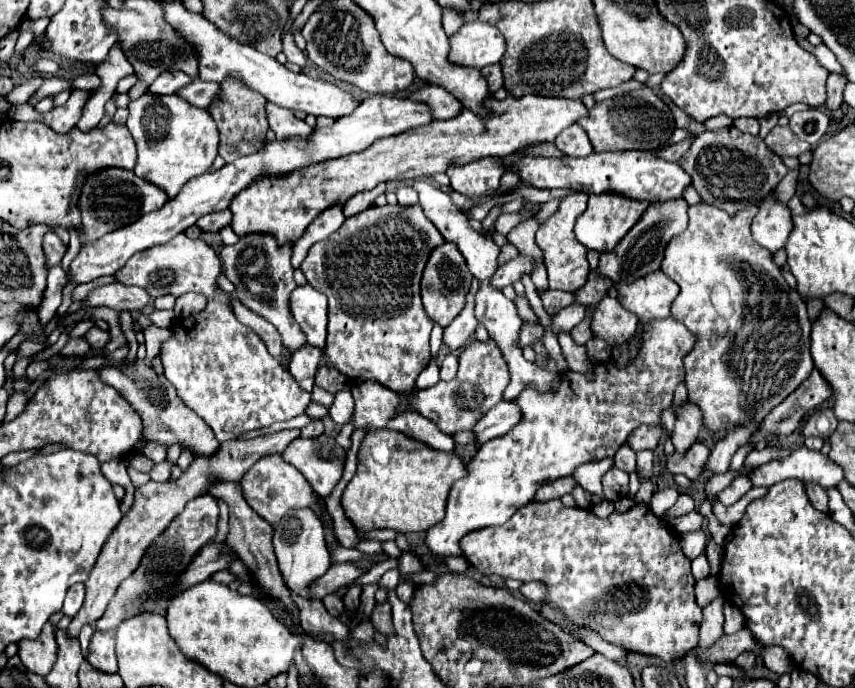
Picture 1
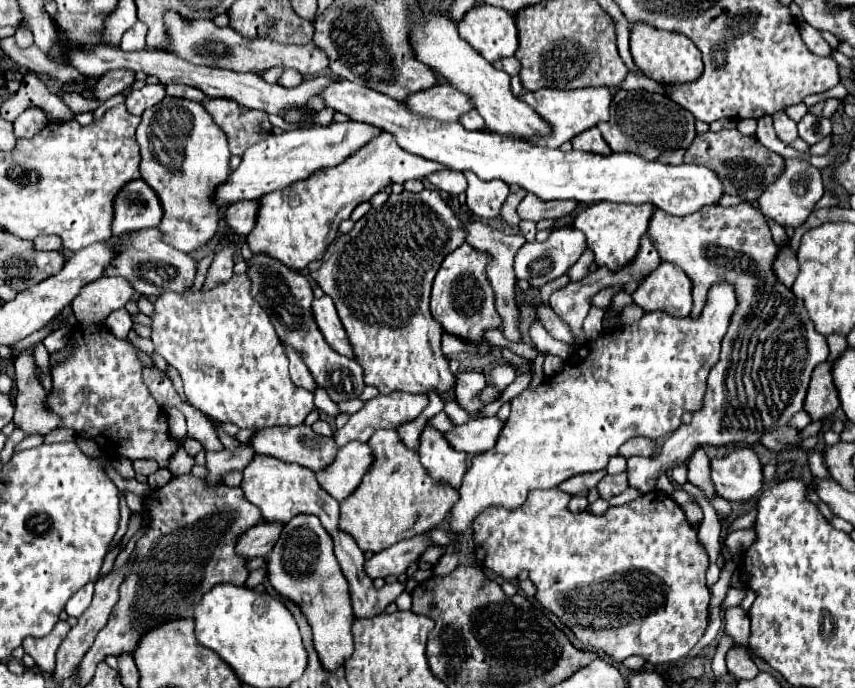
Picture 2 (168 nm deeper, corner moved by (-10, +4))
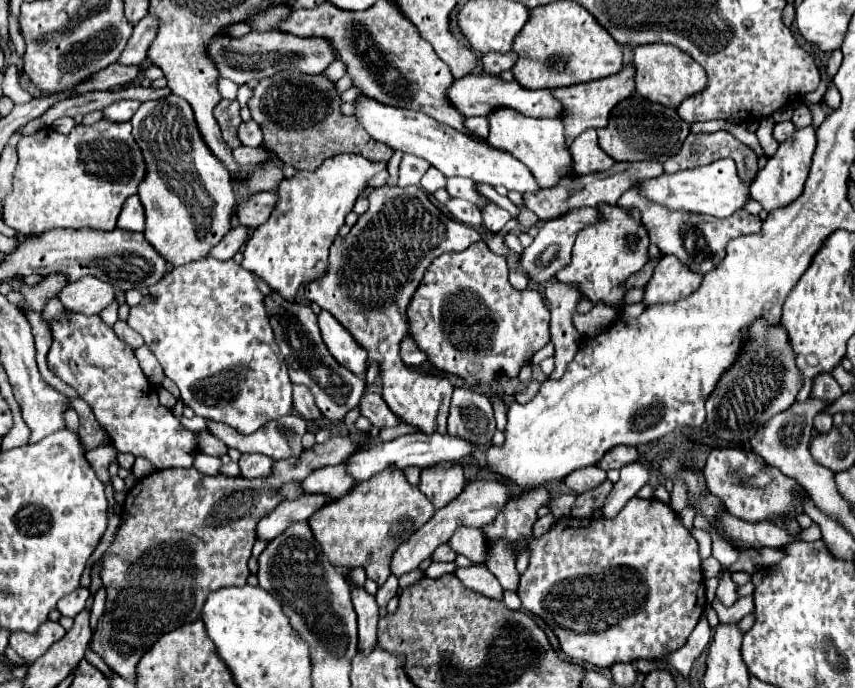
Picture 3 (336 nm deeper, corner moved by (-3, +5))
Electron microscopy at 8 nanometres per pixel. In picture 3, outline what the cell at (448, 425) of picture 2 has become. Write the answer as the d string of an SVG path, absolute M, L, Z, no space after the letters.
M367 391L359 401L359 411L363 417L367 417L375 427L395 427L401 425L401 421L389 411L389 407L383 403L383 397L375 391Z

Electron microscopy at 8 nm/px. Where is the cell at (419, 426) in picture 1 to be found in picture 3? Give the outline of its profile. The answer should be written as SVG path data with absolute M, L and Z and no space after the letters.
M439 463L433 467L421 469L419 491L429 497L435 509L445 507L453 501L465 487L463 469L453 463Z

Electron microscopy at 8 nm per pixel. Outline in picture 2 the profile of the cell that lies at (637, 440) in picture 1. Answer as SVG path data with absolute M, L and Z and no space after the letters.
M630 438L620 446L618 450L620 456L630 458L630 456L654 456L656 454L656 442L648 442L648 438Z

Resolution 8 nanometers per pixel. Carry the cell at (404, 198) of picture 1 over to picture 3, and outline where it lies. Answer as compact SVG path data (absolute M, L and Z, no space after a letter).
M403 155L401 167L399 167L399 185L419 185L419 179L429 169L427 161L421 161L415 155Z

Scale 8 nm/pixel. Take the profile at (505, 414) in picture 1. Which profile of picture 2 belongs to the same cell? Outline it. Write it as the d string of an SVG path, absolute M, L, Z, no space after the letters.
M498 416L476 418L462 426L456 426L452 432L446 434L446 438L456 450L470 452L470 454L486 452L496 444L502 426L504 422Z

